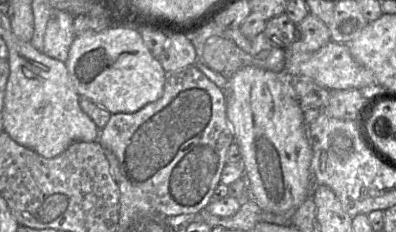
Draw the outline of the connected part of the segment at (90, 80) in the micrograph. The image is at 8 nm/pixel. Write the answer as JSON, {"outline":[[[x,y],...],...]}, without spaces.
{"outline":[[[109,27],[75,36],[65,62],[80,97],[86,97],[111,114],[134,113],[163,94],[167,72],[145,45],[139,29]]]}

